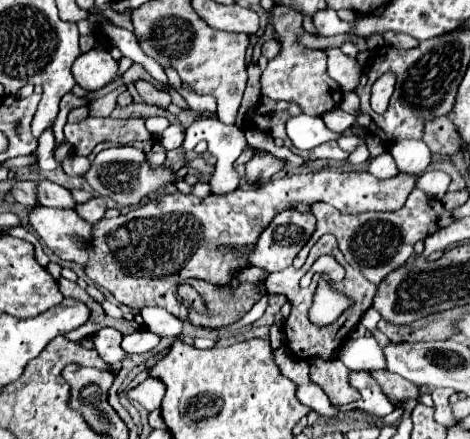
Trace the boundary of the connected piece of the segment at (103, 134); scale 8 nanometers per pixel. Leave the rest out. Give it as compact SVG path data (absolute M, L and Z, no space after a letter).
M87 118L81 124L65 124L65 140L73 144L75 154L89 156L95 144L111 140L117 144L129 144L133 140L149 140L151 134L143 126L141 118Z

